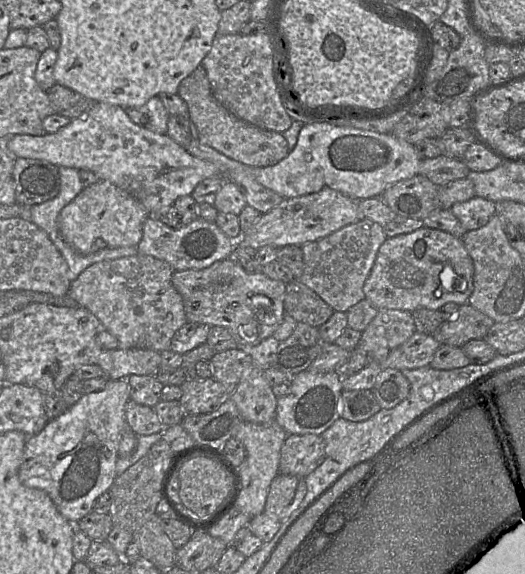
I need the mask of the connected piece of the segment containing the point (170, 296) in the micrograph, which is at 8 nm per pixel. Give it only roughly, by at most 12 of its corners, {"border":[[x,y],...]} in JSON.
{"border":[[165,261],[87,267],[67,293],[119,348],[169,350],[188,321]]}

